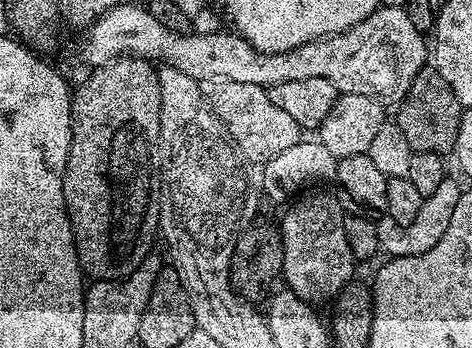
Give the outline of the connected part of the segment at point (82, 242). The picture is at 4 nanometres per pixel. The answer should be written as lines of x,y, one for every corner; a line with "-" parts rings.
127,56
93,67
73,91
70,100
72,144
66,161
62,191
66,215
74,237
78,263
87,279
117,282
126,278
144,259
151,257
158,228
158,137
160,136
160,86
155,63

